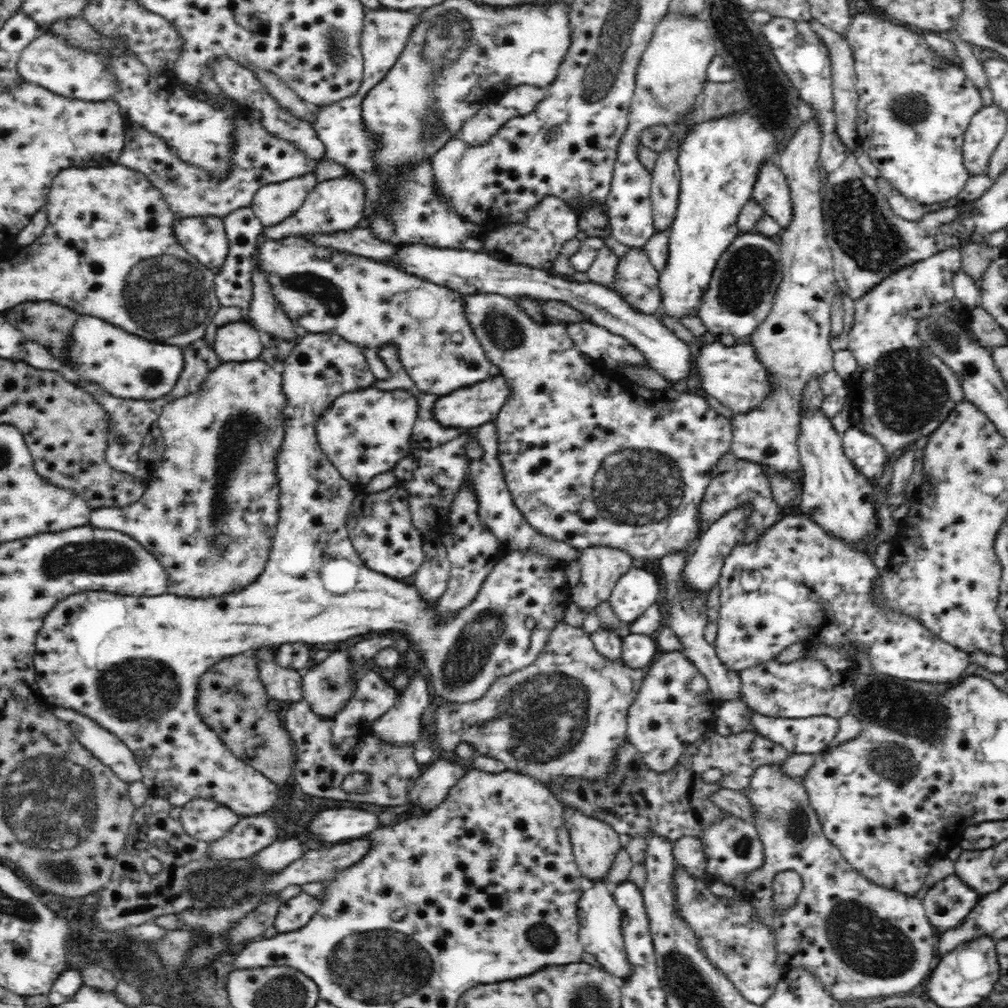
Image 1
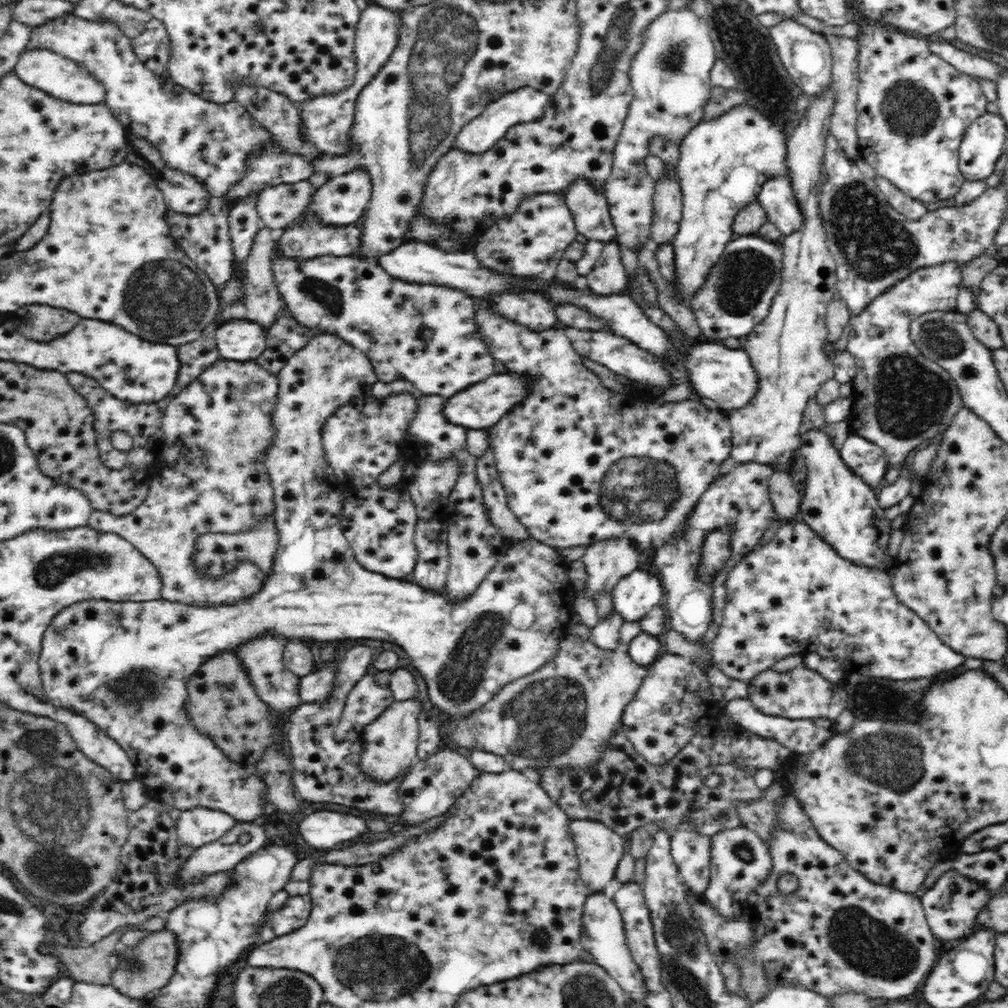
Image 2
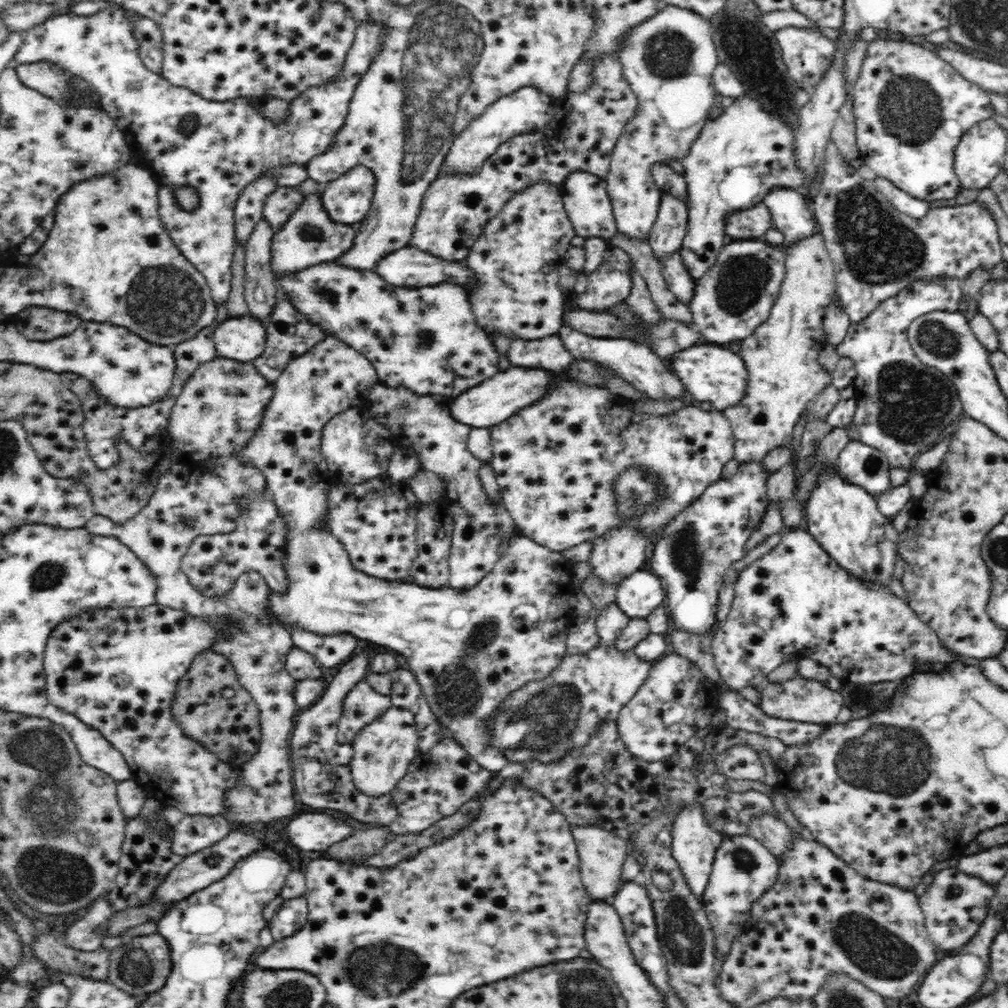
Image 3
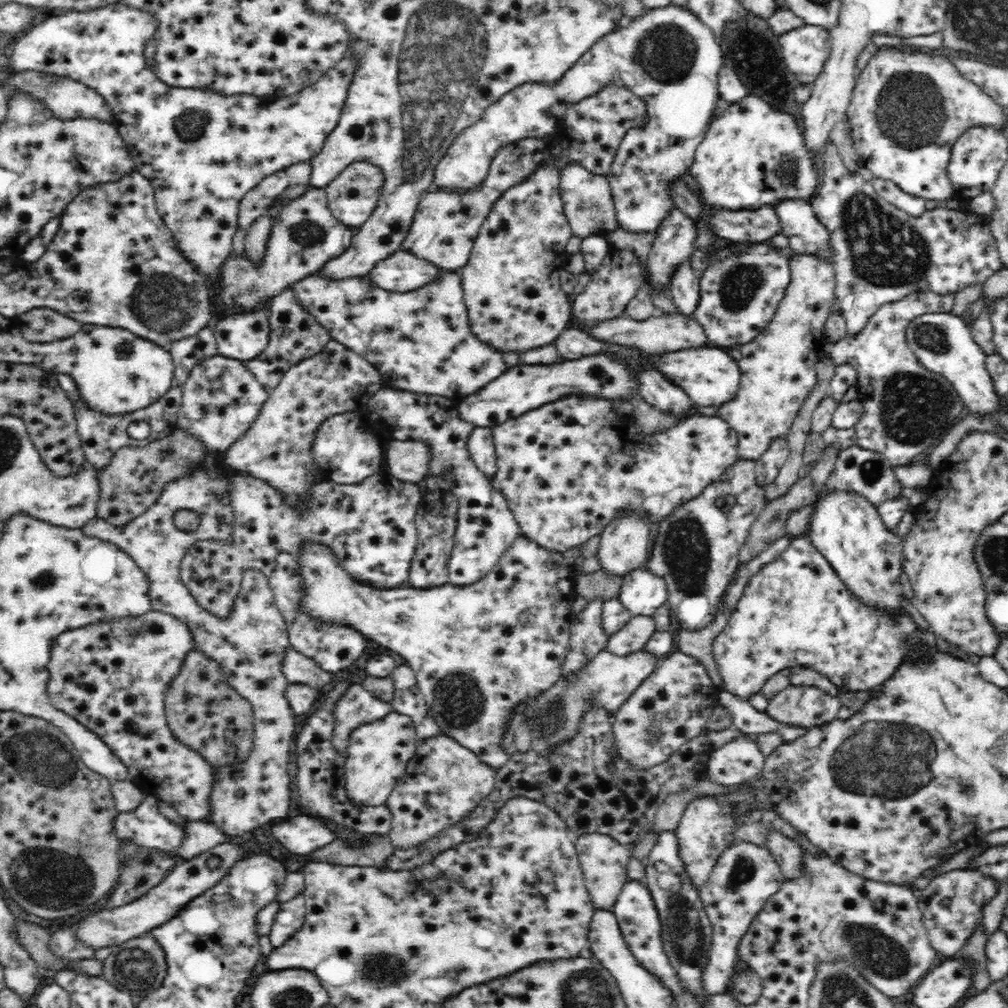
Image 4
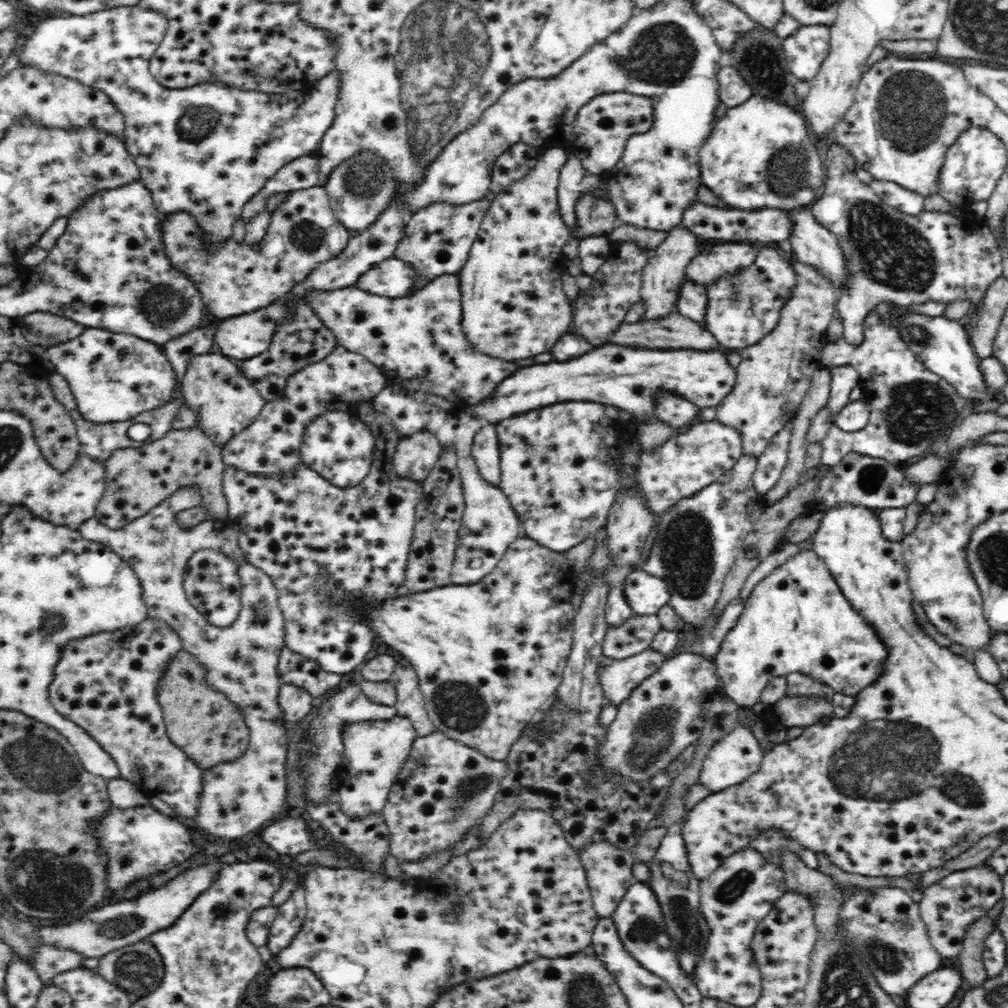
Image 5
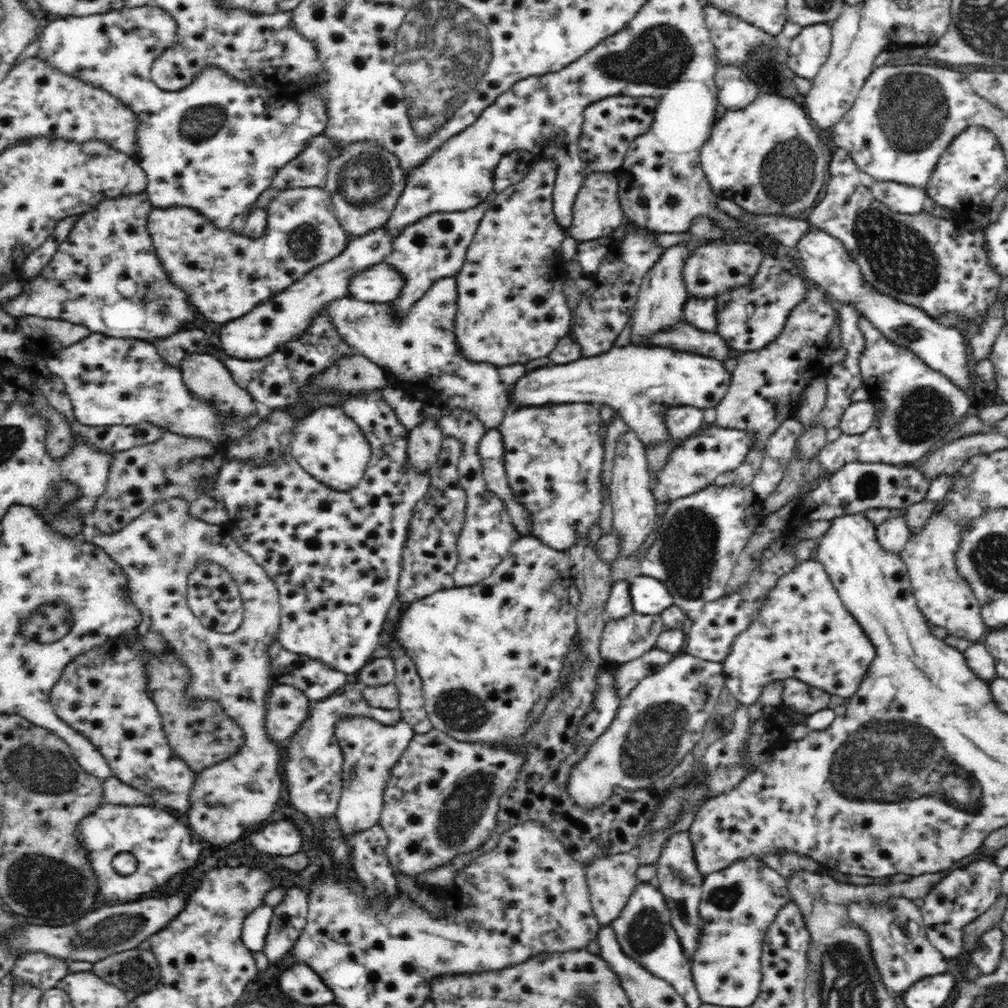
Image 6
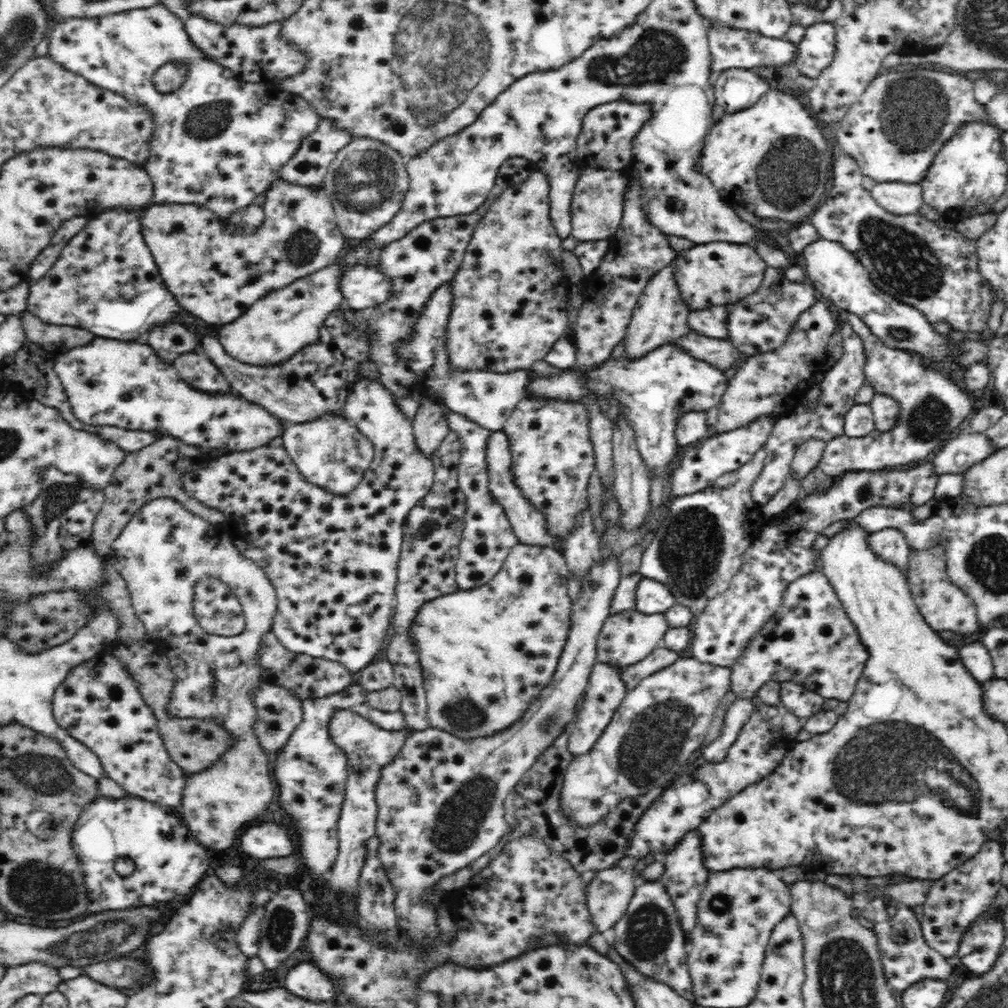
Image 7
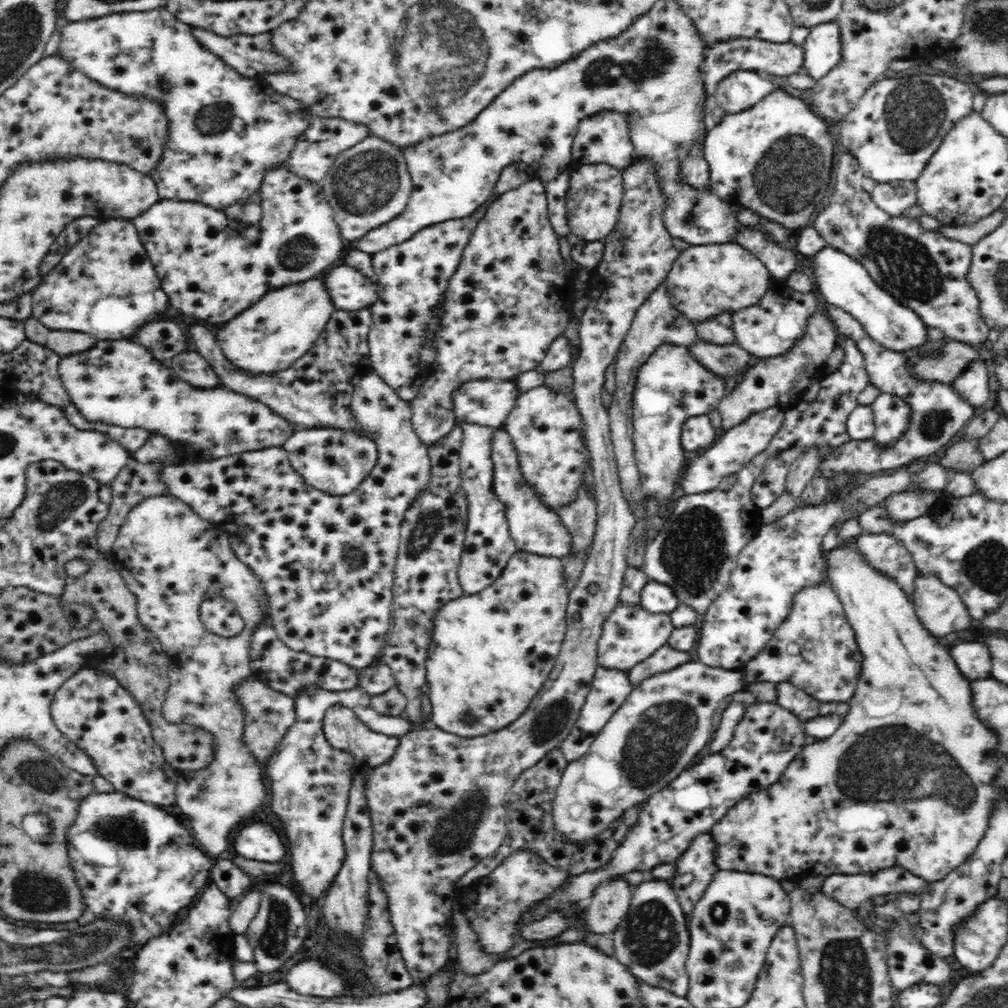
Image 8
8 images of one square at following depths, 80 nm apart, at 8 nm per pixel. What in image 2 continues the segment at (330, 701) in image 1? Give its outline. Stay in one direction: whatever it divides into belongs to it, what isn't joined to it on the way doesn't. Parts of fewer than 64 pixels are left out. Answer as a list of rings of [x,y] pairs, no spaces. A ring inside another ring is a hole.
[[[330,661],[321,669],[299,679],[301,703],[322,702],[333,691],[334,676],[337,674],[338,662]]]

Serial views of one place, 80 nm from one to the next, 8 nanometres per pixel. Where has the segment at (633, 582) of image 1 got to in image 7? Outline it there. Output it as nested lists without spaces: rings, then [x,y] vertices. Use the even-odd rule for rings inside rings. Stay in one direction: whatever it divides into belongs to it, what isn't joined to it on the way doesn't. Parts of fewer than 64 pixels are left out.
[[[646,577],[638,583],[636,597],[638,597],[637,609],[646,615],[665,613],[676,604],[669,587]]]

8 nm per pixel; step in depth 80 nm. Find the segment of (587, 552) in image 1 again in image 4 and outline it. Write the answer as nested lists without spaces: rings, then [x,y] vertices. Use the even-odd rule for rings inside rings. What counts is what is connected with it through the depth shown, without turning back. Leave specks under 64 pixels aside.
[[[622,510],[620,514],[609,524],[606,524],[600,535],[600,545],[597,551],[597,557],[601,562],[603,575],[606,572],[609,574],[617,574],[623,576],[628,572],[640,568],[644,568],[648,554],[648,540],[650,540],[650,522],[648,519],[640,516],[638,511]]]

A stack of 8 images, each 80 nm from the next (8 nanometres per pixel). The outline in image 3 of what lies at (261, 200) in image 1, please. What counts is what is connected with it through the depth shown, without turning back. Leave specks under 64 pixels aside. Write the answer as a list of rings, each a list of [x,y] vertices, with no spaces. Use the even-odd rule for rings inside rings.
[[[278,187],[271,195],[267,196],[263,206],[263,218],[273,227],[278,228],[288,220],[290,214],[298,208],[304,200],[304,195],[294,187]]]

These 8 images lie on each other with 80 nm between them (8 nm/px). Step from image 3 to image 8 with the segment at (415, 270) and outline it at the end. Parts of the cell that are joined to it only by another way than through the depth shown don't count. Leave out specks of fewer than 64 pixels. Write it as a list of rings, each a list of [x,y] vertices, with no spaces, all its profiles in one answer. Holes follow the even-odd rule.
[[[337,264],[324,275],[335,312],[354,312],[376,303],[381,285],[376,277],[366,277],[359,269]]]

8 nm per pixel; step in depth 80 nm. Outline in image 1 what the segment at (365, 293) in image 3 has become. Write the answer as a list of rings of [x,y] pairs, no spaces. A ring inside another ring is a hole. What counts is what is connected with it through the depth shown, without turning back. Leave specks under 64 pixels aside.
[[[288,235],[282,238],[262,240],[262,244],[258,242],[256,249],[258,249],[258,263],[261,264],[262,271],[266,272],[267,280],[269,280],[275,299],[279,306],[283,308],[283,311],[286,312],[286,315],[301,327],[304,333],[335,333],[342,336],[342,339],[348,340],[351,344],[356,344],[362,350],[364,357],[366,357],[370,370],[376,380],[388,380],[392,376],[390,369],[384,364],[382,357],[380,357],[380,350],[388,348],[388,346],[394,346],[397,349],[402,367],[404,367],[404,370],[406,370],[406,373],[410,376],[412,382],[414,382],[415,387],[426,394],[437,395],[438,397],[446,396],[448,393],[456,392],[460,388],[473,386],[490,377],[492,363],[486,357],[486,353],[484,353],[474,330],[471,328],[470,321],[466,318],[465,302],[463,302],[462,293],[439,284],[431,283],[430,281],[422,280],[417,276],[412,276],[410,273],[400,271],[400,269],[392,267],[392,264],[387,264],[386,262],[375,261],[374,259],[358,256],[354,253],[336,251],[332,247],[314,247],[314,244],[310,243],[310,241],[302,240],[298,236]]]

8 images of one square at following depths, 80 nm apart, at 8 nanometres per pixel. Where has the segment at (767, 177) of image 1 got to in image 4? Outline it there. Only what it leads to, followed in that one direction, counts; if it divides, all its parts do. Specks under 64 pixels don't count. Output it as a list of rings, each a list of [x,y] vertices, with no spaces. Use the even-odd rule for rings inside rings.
[[[786,198],[775,202],[773,207],[792,254],[816,254],[833,264],[831,247],[828,246],[829,232],[816,218],[806,198]]]

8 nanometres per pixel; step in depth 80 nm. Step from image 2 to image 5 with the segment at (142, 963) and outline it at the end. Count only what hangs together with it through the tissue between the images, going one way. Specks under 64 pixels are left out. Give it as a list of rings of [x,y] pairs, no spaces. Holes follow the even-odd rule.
[[[141,941],[114,950],[101,957],[98,961],[96,973],[103,976],[105,981],[110,982],[128,994],[128,999],[131,1004],[136,1002],[140,997],[149,996],[150,993],[159,986],[153,985],[154,980],[156,980],[156,984],[158,984],[164,976],[160,953],[158,953],[156,948],[148,941]]]

